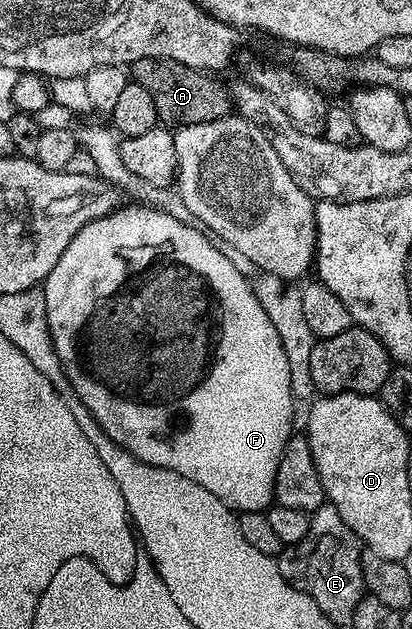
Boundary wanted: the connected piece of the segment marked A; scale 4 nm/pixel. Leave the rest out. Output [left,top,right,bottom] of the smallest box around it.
[129,59,233,127]

